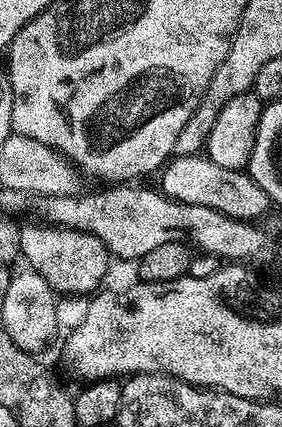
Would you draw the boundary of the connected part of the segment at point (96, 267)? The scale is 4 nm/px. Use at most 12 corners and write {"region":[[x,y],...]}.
{"region":[[26,225],[20,255],[59,296],[89,296],[112,262],[96,236]]}

